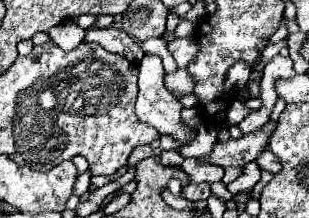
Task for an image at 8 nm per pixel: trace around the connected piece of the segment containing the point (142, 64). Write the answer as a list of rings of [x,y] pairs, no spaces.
[[[144,54],[144,58],[138,62],[138,70],[140,70],[140,76],[138,76],[138,100],[136,100],[136,116],[140,122],[144,124],[150,124],[154,126],[160,134],[170,134],[172,138],[180,140],[180,142],[190,142],[196,132],[190,130],[190,126],[186,126],[182,120],[180,120],[180,110],[182,110],[182,104],[176,96],[172,96],[166,88],[164,88],[164,68],[162,68],[162,60],[160,56],[150,56],[150,54]]]

